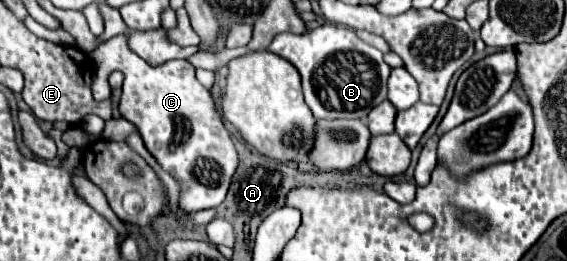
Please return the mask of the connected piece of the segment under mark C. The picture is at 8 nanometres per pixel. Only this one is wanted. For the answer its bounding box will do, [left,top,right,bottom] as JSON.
[89,35,239,213]

